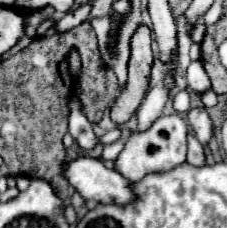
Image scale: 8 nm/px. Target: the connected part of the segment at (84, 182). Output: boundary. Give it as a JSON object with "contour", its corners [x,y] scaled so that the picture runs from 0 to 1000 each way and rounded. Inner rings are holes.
{"contour":[[[339,693],[286,728],[295,789],[374,868],[427,895],[568,895],[595,877],[586,798],[515,763],[515,746],[463,737],[445,702]]]}

